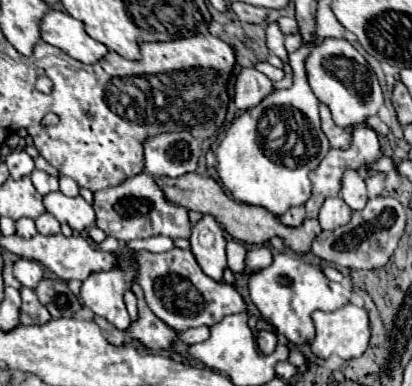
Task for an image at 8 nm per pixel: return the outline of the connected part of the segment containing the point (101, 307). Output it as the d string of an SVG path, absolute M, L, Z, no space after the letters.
M124 242L114 252L116 256L116 268L106 272L94 272L90 274L82 284L82 302L88 306L96 316L106 318L110 324L114 324L118 330L126 330L130 326L130 316L124 304L124 292L138 280L138 252L128 248Z

